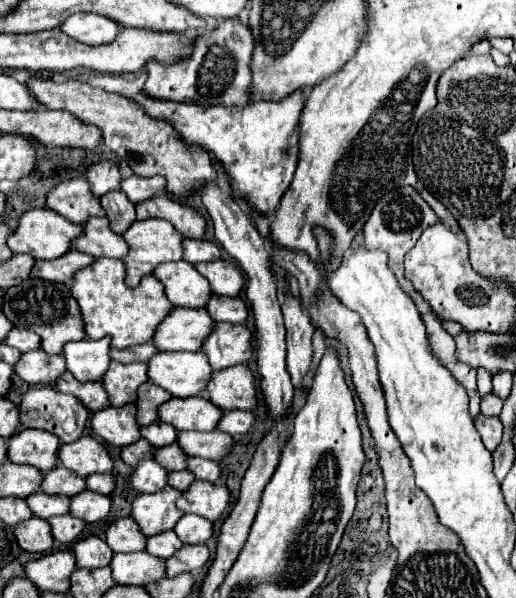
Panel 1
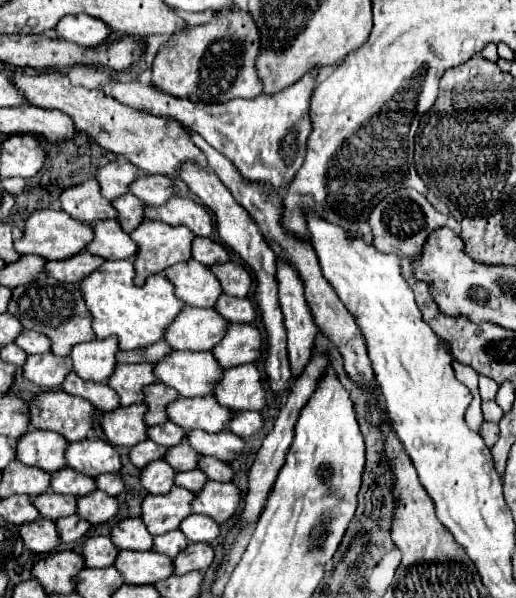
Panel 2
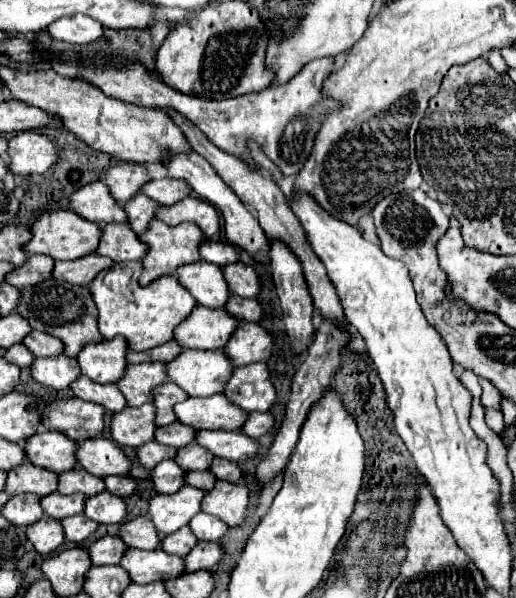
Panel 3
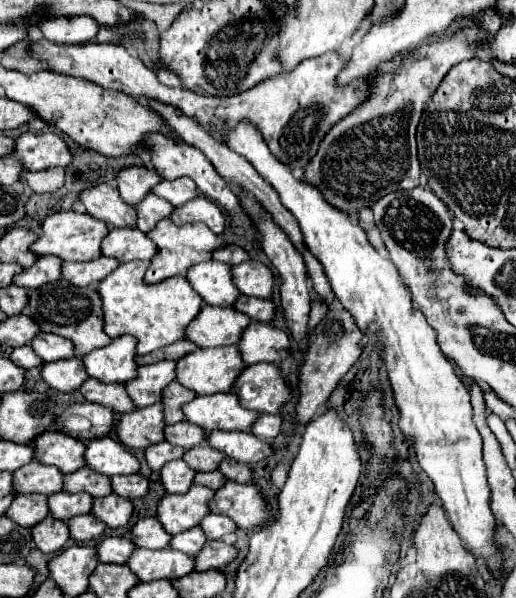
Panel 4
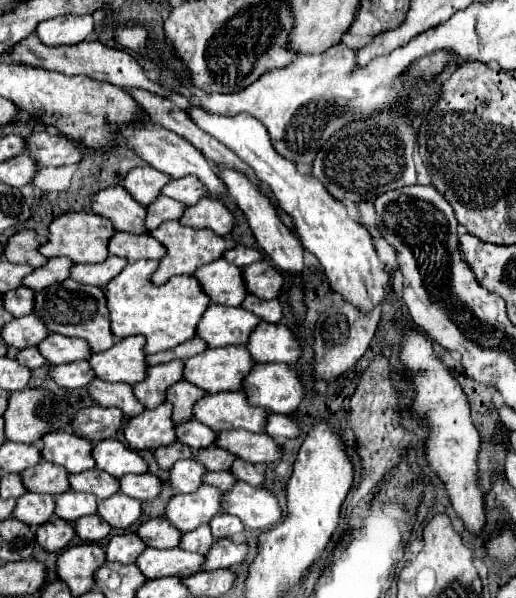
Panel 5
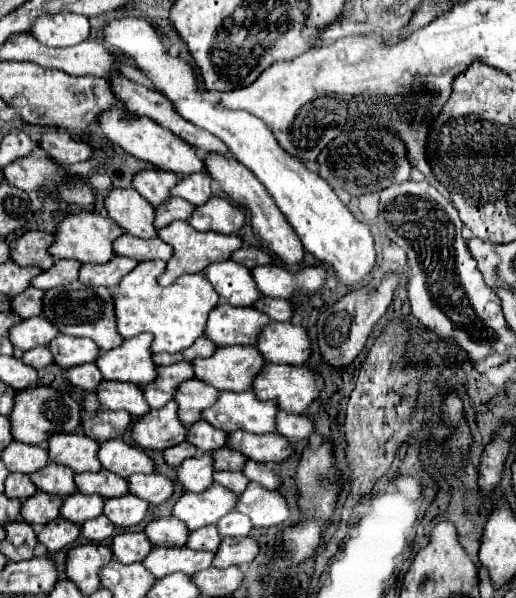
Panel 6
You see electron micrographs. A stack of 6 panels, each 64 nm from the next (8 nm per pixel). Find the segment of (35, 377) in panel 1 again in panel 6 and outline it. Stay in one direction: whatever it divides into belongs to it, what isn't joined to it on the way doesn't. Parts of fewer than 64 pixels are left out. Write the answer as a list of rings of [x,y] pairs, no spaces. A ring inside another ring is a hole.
[[[80,364],[76,368],[66,368],[64,378],[70,386],[78,386],[84,390],[96,390],[102,382],[102,374],[94,364]]]

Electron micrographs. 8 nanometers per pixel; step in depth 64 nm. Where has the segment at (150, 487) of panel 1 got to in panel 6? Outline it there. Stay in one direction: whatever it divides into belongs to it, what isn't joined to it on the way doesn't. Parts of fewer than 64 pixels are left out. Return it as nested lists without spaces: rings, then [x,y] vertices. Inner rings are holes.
[[[208,454],[200,458],[188,458],[176,468],[176,480],[186,492],[202,492],[212,484],[212,458]]]

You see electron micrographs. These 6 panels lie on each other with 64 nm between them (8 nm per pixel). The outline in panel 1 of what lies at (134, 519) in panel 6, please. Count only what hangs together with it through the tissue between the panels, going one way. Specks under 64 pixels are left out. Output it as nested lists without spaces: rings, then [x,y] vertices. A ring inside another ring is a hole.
[[[84,490],[70,498],[70,514],[86,522],[100,522],[108,516],[110,504],[110,496]]]

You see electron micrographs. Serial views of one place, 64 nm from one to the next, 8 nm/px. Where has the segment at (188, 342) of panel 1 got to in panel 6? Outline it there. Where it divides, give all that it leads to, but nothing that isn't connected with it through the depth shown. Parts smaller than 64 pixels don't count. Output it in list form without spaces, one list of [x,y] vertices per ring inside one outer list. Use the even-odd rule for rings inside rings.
[[[220,302],[208,316],[204,336],[214,344],[256,344],[256,338],[270,318],[254,308],[236,308]]]

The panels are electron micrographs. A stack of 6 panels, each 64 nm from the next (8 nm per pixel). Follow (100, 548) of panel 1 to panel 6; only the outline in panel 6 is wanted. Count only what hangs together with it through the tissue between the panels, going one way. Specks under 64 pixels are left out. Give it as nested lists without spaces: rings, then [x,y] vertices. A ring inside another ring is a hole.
[[[122,532],[112,538],[110,550],[114,560],[122,564],[134,564],[144,560],[144,556],[152,550],[152,544],[144,536],[144,532]]]

